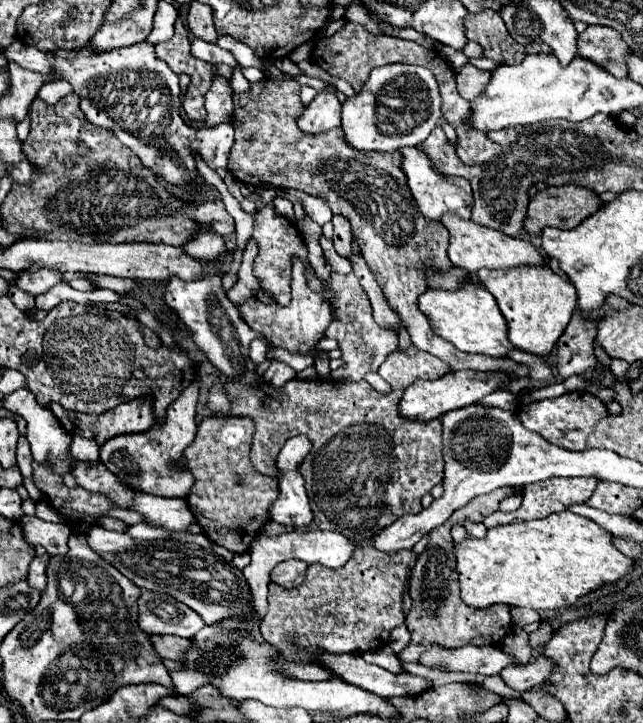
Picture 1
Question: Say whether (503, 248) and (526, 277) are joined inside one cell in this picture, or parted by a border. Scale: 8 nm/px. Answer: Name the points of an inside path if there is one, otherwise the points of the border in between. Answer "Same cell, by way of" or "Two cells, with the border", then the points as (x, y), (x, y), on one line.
Two cells, with the border (474, 276), (479, 270), (482, 269), (500, 270), (548, 265)

